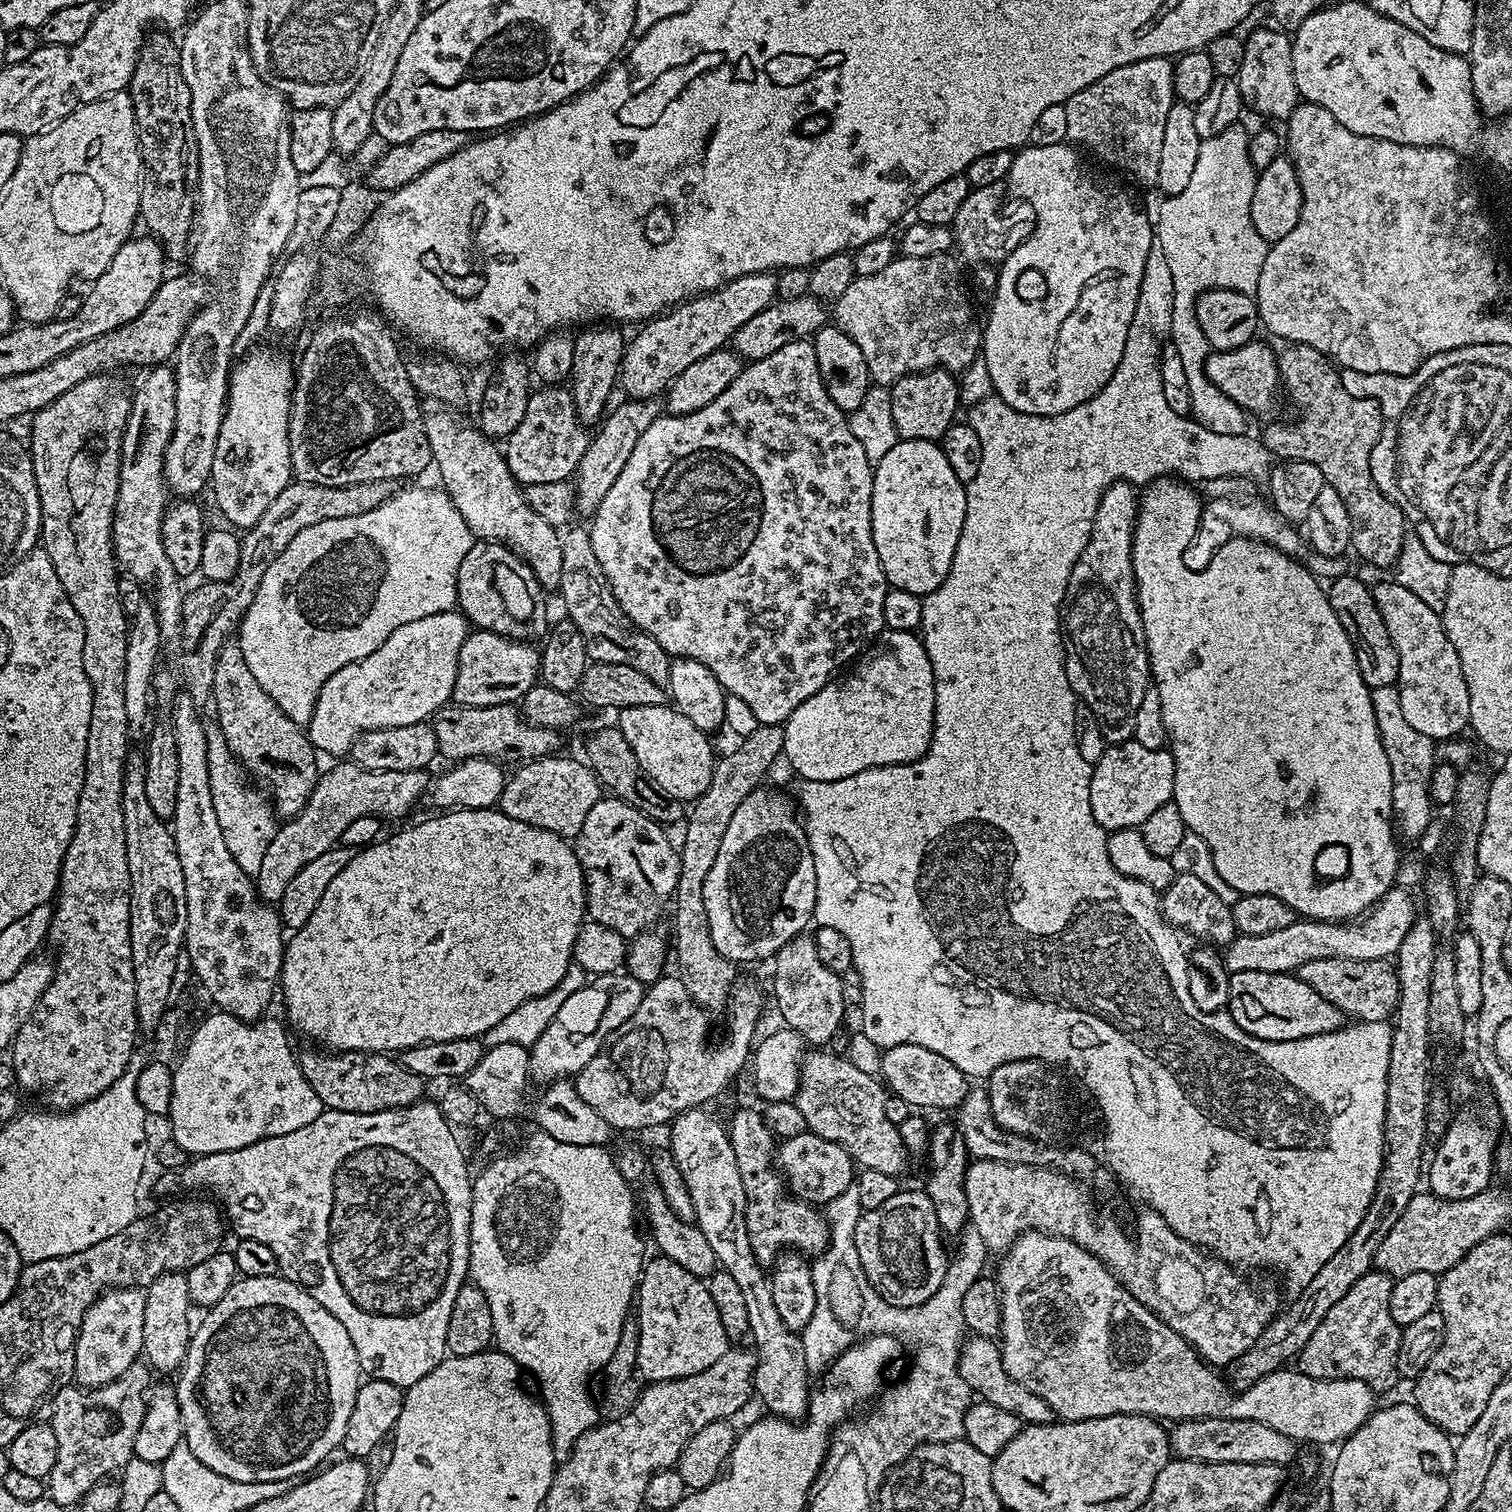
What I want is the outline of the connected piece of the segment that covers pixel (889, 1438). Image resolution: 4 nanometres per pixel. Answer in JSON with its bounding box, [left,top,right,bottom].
[802,1186,990,1501]

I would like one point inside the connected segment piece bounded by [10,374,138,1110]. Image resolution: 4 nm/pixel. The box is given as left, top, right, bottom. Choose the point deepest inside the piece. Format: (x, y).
(79, 1041)

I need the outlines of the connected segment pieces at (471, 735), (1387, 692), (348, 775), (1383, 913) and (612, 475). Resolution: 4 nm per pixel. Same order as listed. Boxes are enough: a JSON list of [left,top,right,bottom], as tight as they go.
[[430,704,561,762],[1372,684,1438,842],[255,762,426,902],[1223,886,1418,973],[574,398,662,518]]

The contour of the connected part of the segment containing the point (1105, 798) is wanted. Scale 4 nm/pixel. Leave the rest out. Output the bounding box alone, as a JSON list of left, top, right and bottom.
[1090,739,1176,833]

